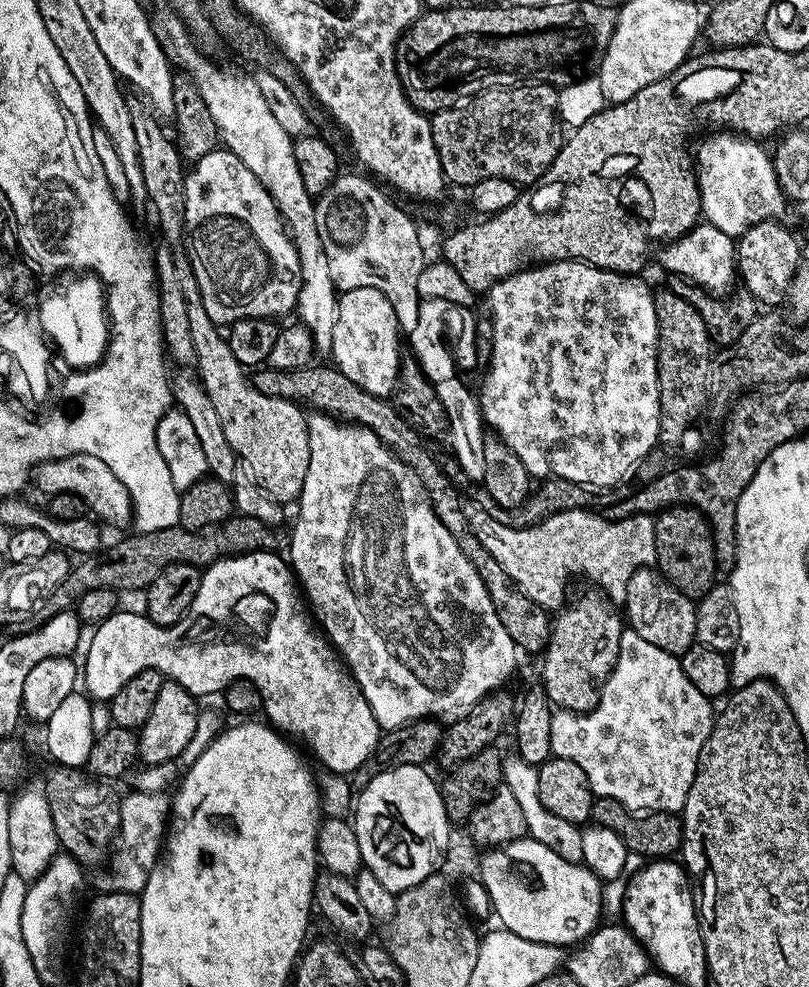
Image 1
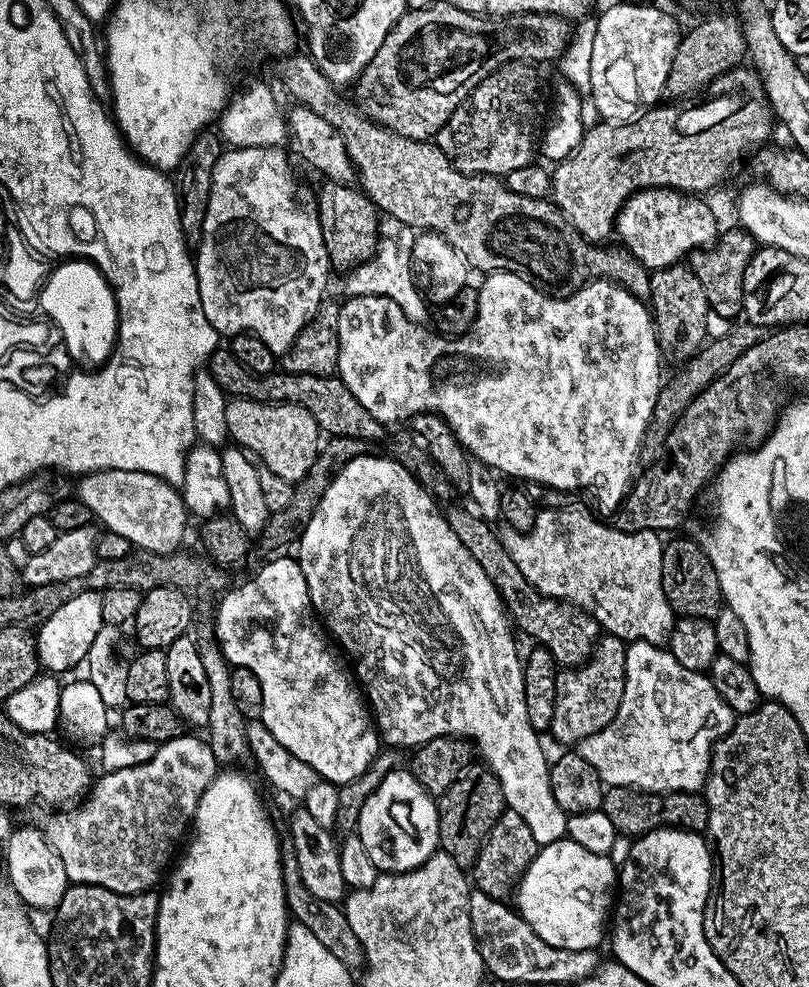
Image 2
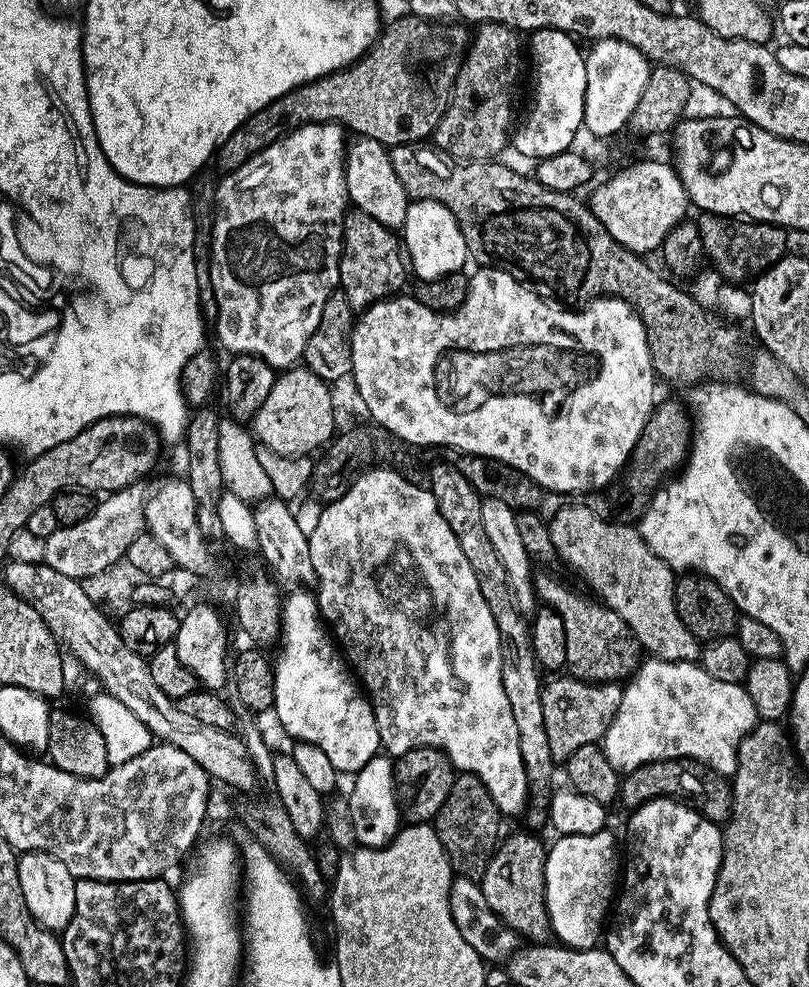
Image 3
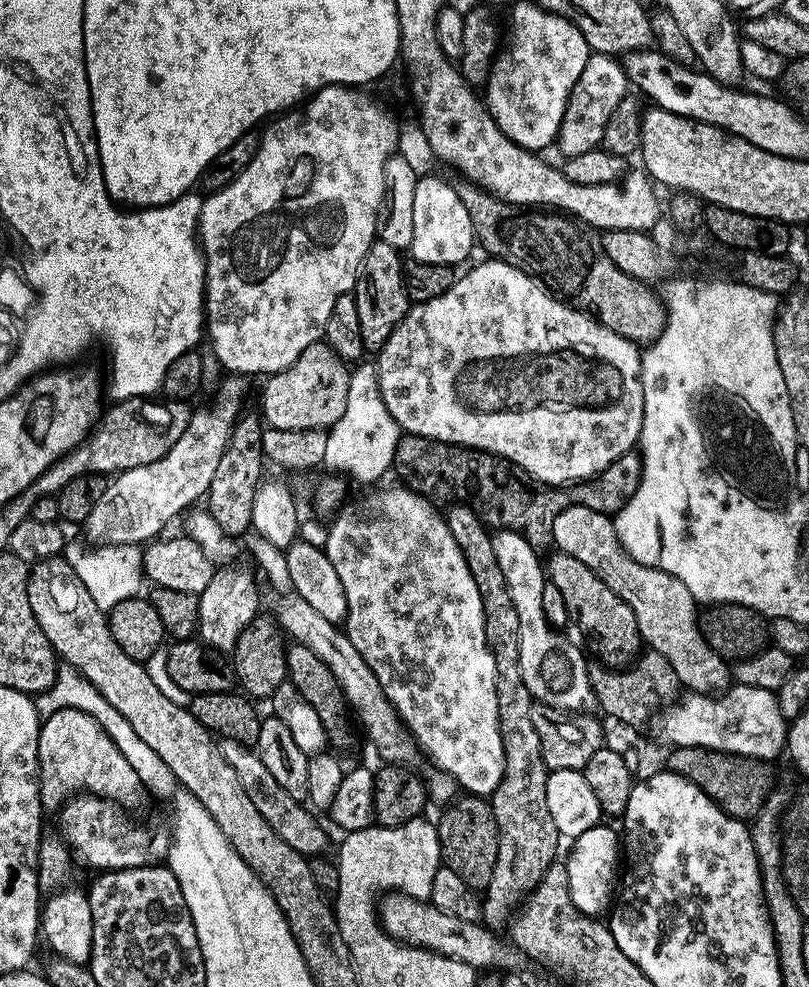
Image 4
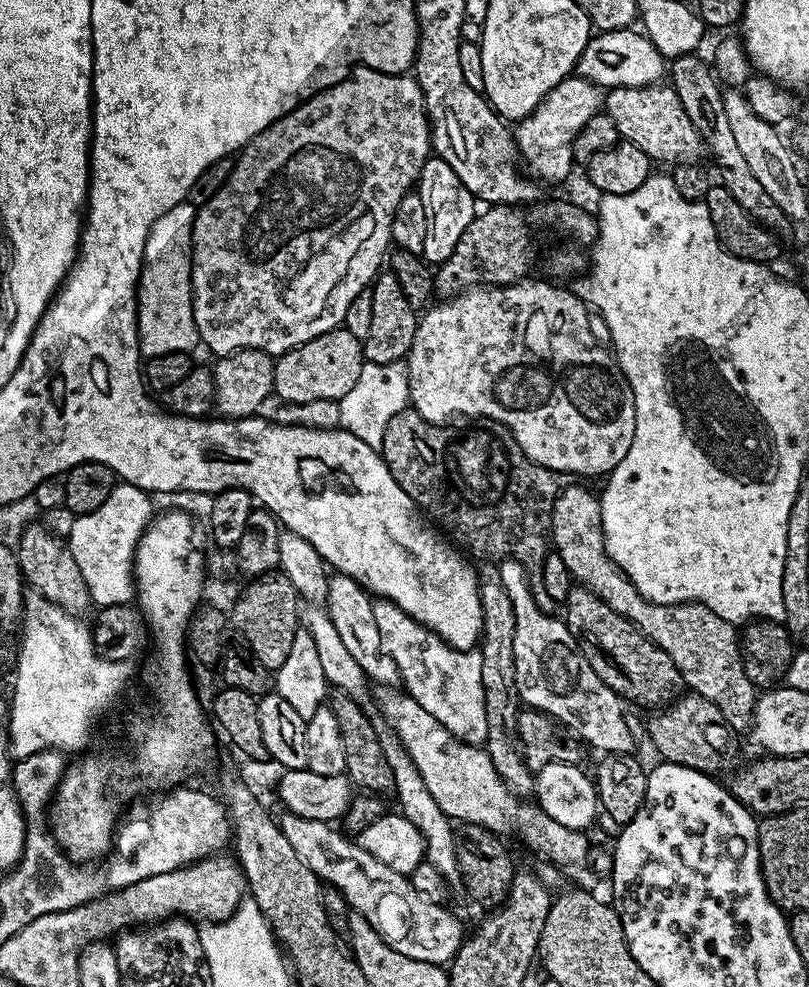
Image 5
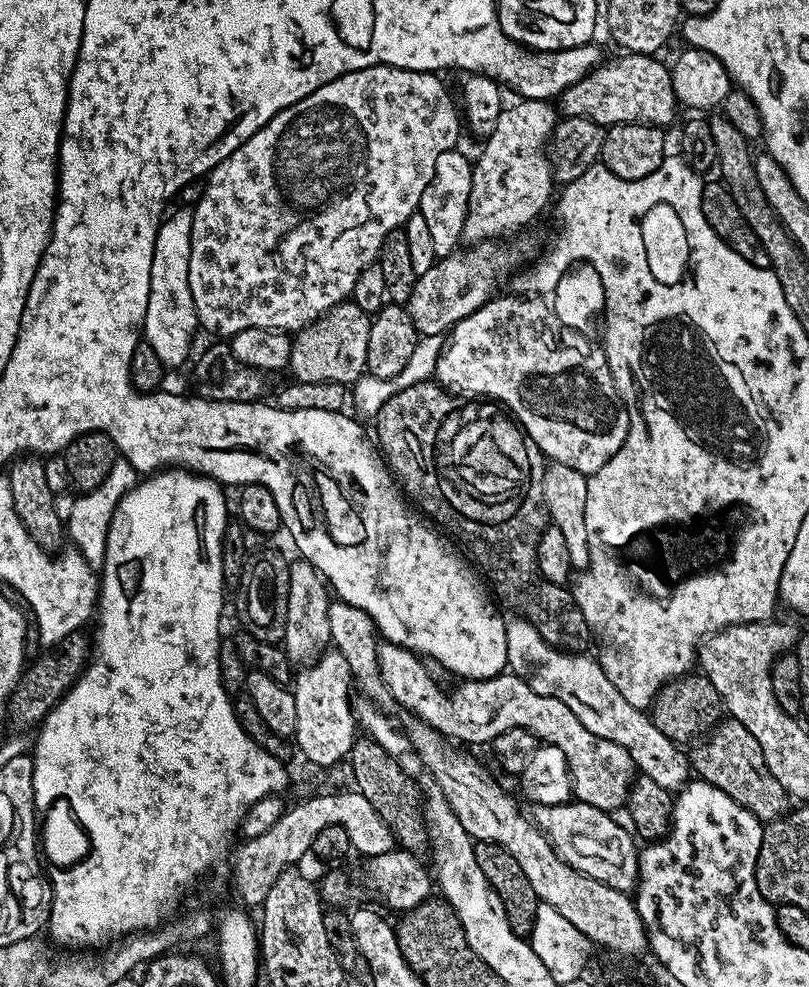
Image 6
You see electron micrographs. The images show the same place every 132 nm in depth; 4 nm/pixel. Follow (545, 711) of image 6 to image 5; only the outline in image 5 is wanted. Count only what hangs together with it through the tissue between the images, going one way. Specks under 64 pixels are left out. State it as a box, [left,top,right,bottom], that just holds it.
[326,575,401,686]

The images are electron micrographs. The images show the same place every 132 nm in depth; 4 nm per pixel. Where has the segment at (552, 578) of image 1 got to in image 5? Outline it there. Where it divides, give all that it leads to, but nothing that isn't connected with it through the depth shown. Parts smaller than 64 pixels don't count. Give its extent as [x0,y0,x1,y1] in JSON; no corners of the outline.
[551,484,758,730]

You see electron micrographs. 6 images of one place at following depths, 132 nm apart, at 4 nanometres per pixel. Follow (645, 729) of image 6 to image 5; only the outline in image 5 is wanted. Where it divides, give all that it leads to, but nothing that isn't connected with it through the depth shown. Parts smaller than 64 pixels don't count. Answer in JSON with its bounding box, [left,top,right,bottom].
[498,560,632,754]

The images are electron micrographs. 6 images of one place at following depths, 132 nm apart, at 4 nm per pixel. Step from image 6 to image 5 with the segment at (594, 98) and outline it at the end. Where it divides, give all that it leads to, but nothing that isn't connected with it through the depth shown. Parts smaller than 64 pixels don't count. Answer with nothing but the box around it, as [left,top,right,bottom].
[602,82,702,166]

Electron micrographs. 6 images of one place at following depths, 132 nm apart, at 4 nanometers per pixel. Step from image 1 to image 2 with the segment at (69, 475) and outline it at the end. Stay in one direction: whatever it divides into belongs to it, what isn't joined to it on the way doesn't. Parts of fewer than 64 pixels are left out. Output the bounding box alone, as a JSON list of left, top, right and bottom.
[74,468,186,552]

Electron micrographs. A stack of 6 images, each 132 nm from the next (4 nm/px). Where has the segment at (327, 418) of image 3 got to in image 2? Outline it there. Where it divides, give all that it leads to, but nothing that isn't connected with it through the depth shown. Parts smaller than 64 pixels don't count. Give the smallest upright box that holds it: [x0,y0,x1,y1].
[226,398,322,482]

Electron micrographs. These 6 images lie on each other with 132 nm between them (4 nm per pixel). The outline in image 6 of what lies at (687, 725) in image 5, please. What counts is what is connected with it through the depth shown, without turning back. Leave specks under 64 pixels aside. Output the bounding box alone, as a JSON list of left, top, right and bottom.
[690,718,789,822]

